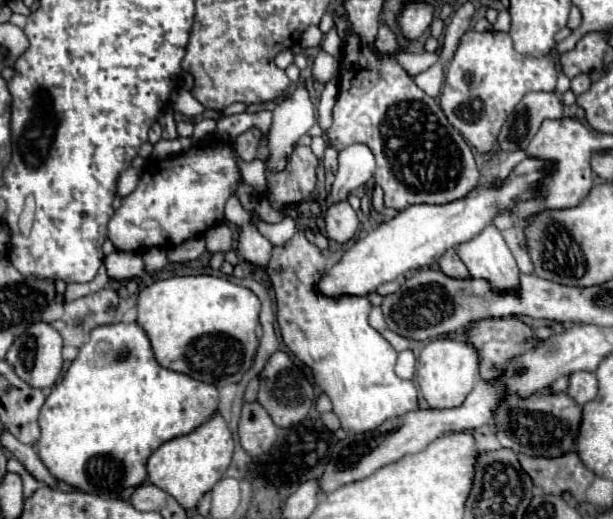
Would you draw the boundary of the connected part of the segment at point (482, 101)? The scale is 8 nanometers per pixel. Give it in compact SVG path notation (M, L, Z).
M467 31L455 49L455 57L449 65L449 81L445 79L439 105L465 141L481 155L489 155L497 149L495 139L509 117L509 111L513 111L513 107L531 91L553 91L555 81L557 65L551 53L527 57L513 49L509 33Z

